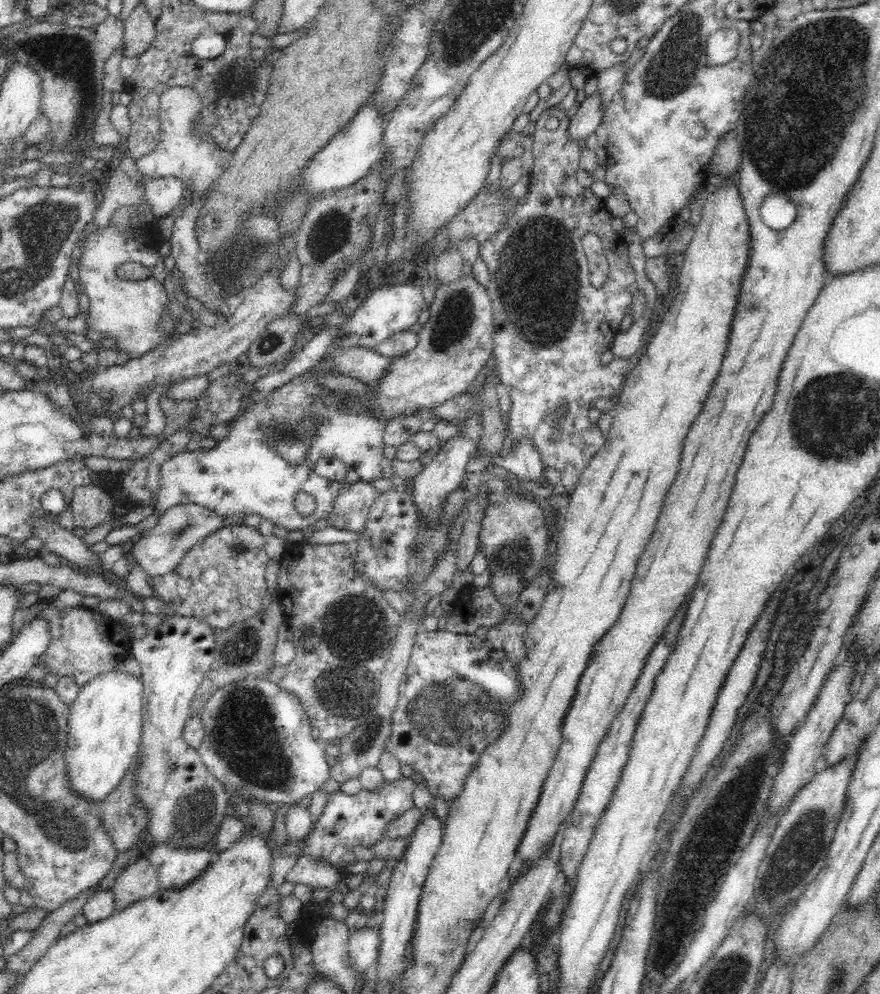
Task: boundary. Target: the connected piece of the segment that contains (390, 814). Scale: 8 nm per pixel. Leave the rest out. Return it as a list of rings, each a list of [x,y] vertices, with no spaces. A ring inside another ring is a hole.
[[[404,777],[403,780],[386,782],[372,792],[361,789],[354,795],[341,790],[330,793],[322,814],[311,826],[311,831],[300,840],[301,854],[316,860],[325,860],[346,875],[348,866],[356,861],[352,848],[358,845],[370,848],[372,844],[382,840],[386,826],[399,814],[414,806],[414,787],[415,780]]]

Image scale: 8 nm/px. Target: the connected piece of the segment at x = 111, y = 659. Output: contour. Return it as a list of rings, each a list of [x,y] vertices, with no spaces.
[[[82,605],[77,607],[42,608],[36,617],[42,617],[50,624],[50,645],[38,658],[38,663],[46,665],[46,672],[60,677],[72,677],[78,687],[83,687],[98,674],[112,669],[120,669],[123,660],[130,654],[134,636],[122,629],[122,622],[111,616],[90,611]]]

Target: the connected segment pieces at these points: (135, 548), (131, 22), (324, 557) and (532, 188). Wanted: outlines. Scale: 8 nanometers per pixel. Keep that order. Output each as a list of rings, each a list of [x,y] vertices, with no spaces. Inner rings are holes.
[[[193,503],[178,504],[168,508],[158,518],[158,524],[132,544],[132,550],[128,553],[131,564],[138,563],[148,579],[166,575],[168,572],[172,573],[172,570],[196,544],[224,527],[224,519],[214,511]]]
[[[144,1],[130,14],[124,26],[123,54],[125,57],[139,57],[152,46],[156,38],[155,21],[150,18]]]
[[[302,542],[300,544],[287,544],[285,551],[278,561],[280,564],[280,573],[277,578],[277,597],[280,598],[280,606],[284,611],[286,617],[286,625],[294,634],[295,658],[286,665],[275,664],[268,671],[268,681],[278,685],[278,687],[291,692],[300,699],[302,708],[306,711],[311,722],[312,736],[322,743],[337,743],[343,736],[349,735],[357,726],[360,726],[366,717],[372,712],[377,705],[379,699],[379,688],[381,685],[381,674],[388,660],[390,651],[394,647],[394,642],[397,636],[398,628],[403,622],[403,615],[400,615],[392,606],[386,601],[386,597],[382,594],[380,589],[374,587],[372,583],[367,583],[366,579],[355,571],[352,547],[345,543],[337,544],[307,544]]]
[[[564,134],[563,136],[561,135],[560,140],[555,142],[542,143],[533,140],[532,153],[533,169],[530,173],[528,194],[508,212],[508,218],[504,220],[504,228],[496,236],[492,236],[490,240],[486,240],[486,242],[480,244],[478,254],[486,263],[489,270],[487,290],[493,310],[494,332],[492,357],[495,360],[495,370],[501,380],[501,384],[508,389],[508,394],[512,401],[511,409],[508,413],[507,437],[514,443],[516,440],[520,440],[522,436],[527,436],[531,440],[531,444],[537,448],[545,466],[550,466],[560,472],[559,488],[571,494],[576,489],[576,484],[578,484],[582,471],[586,468],[586,465],[596,452],[602,448],[606,438],[600,429],[596,428],[596,424],[588,417],[588,410],[591,409],[590,404],[598,398],[606,397],[610,399],[612,395],[618,392],[618,388],[623,386],[625,376],[627,375],[626,370],[612,370],[612,368],[608,368],[608,365],[603,365],[601,363],[601,356],[606,350],[611,348],[614,336],[621,331],[620,323],[622,322],[622,318],[626,314],[631,314],[631,304],[639,299],[639,296],[637,296],[639,287],[636,281],[636,273],[631,265],[628,245],[623,241],[623,237],[612,229],[610,222],[612,222],[613,217],[606,208],[604,201],[592,193],[590,187],[584,188],[576,180],[576,172],[581,166],[581,160],[579,158],[581,150],[578,141],[568,136],[566,143],[564,143]],[[584,233],[594,233],[601,238],[603,249],[609,262],[608,282],[600,289],[596,289],[590,285],[588,259],[581,243],[581,236]],[[560,400],[565,400],[565,406],[567,407],[565,408],[563,417],[559,420],[559,425],[556,427],[556,424],[558,424],[558,421],[556,421],[558,411],[556,410],[560,408]]]

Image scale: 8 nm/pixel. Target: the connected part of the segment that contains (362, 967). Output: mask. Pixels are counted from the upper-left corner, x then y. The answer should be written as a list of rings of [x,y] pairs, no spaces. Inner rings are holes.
[[[365,925],[350,933],[348,956],[350,965],[357,975],[364,974],[365,970],[377,964],[380,943],[381,938],[373,927]]]

